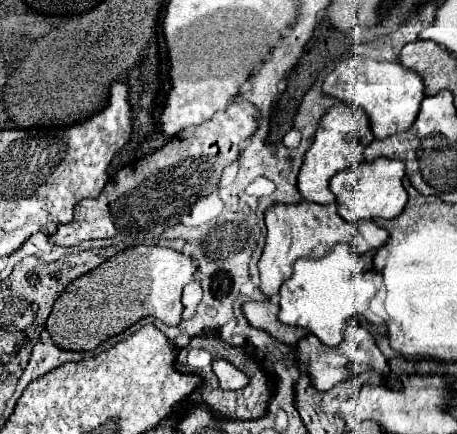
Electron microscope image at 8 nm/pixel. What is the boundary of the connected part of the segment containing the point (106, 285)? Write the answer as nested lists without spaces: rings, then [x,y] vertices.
[[[128,248],[68,284],[50,312],[46,330],[58,348],[80,352],[98,348],[104,340],[122,334],[146,316],[154,316],[168,326],[178,326],[184,310],[180,296],[184,286],[194,280],[194,272],[194,260],[172,248]]]

